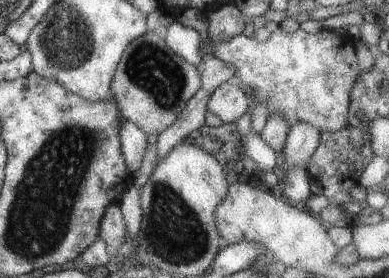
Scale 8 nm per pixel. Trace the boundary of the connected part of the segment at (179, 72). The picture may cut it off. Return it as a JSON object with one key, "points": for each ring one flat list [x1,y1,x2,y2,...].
{"points":[[149,29,132,39,123,50,110,85,120,115,133,120,147,135,160,134,176,119,180,110,201,85,200,70,171,49]]}

